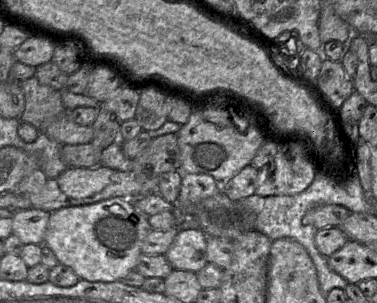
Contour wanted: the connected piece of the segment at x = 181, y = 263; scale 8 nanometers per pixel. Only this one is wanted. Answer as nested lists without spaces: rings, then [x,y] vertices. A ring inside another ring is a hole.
[[[200,229],[178,230],[165,253],[175,270],[197,273],[207,265],[207,236]]]

